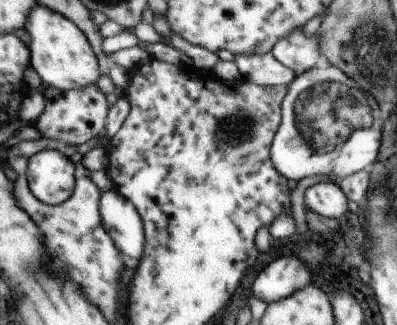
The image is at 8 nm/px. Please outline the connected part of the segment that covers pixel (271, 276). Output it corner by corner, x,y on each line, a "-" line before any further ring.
283,256
270,262
255,277
251,293
253,297
270,304
311,284
313,280
307,271
307,264
295,256

